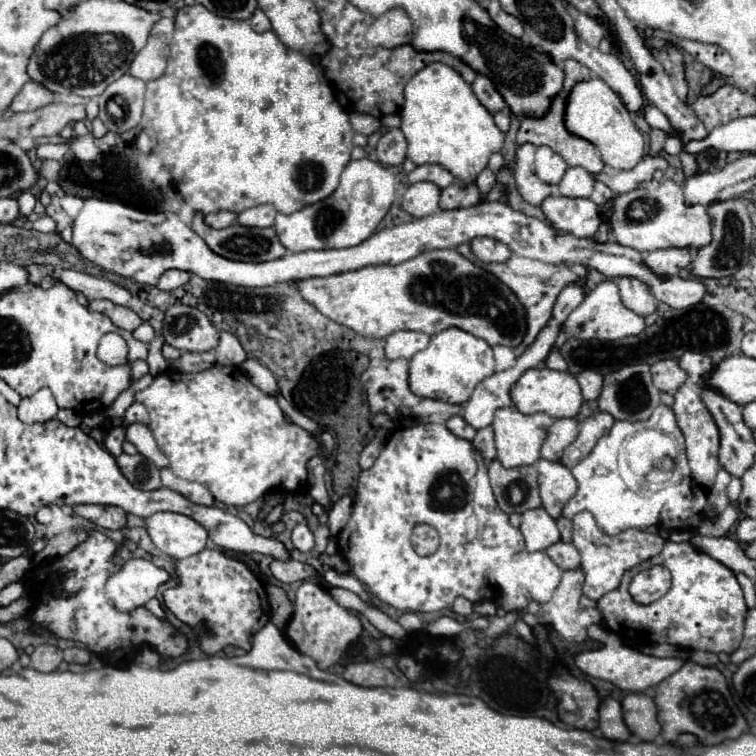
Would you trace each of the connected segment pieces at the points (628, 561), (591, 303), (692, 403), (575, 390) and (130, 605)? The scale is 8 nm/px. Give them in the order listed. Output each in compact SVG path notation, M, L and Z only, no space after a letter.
M578 512L572 518L572 526L574 526L574 532L572 532L574 546L578 548L578 552L582 556L582 572L586 576L584 594L592 600L600 600L604 594L616 590L620 586L622 576L630 568L660 554L662 546L664 546L664 538L660 534L650 534L644 530L624 530L618 536L608 536L598 528L598 524L590 512Z
M604 280L600 282L584 300L582 304L566 318L566 322L560 328L558 340L554 348L560 348L568 338L582 338L582 340L620 340L626 336L636 336L646 328L644 318L638 316L636 312L628 310L618 294L618 286L614 280Z
M684 384L676 390L672 410L674 410L674 416L676 416L678 428L682 430L684 438L686 438L686 456L688 456L688 464L690 464L694 482L700 484L700 486L712 486L714 478L716 478L716 472L720 470L720 464L718 464L718 444L720 444L720 440L718 440L718 428L714 424L712 414L704 406L698 390L690 384Z
M546 366L542 368L530 368L526 370L520 380L512 386L510 390L510 398L514 402L514 406L524 412L524 414L536 414L536 412L544 412L552 418L572 418L578 414L584 398L580 392L580 386L576 382L576 378L568 372L556 372L550 370Z
M130 558L108 578L104 592L116 610L130 612L152 600L156 596L156 588L168 578L168 572L156 568L150 560Z

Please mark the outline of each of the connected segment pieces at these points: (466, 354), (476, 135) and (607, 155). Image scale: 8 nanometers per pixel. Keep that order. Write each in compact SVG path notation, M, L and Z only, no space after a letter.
M446 328L440 334L432 336L428 348L418 352L410 360L410 390L422 398L464 404L474 392L476 384L480 384L480 380L492 374L494 374L492 348L484 340L472 336L470 332L464 332L460 328Z
M442 62L426 66L406 84L400 120L400 130L408 140L408 158L414 164L440 164L462 184L476 182L490 154L504 146L504 134L496 128L492 114L476 100L464 78Z
M600 78L578 82L572 88L566 104L566 128L572 134L600 146L604 164L614 170L632 170L644 156L644 138L636 128L628 108L624 108L620 96L612 92L612 88L608 88L608 84L604 84Z

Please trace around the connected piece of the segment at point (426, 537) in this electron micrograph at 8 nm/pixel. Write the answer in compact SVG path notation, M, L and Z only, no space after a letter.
M418 524L412 530L412 544L420 556L428 556L438 548L438 532L428 524Z

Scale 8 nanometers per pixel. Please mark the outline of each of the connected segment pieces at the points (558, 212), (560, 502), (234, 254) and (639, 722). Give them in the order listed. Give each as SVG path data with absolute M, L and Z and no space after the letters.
M548 196L540 208L556 230L580 238L592 238L602 224L602 210L588 198L568 200L568 196Z
M540 460L538 462L538 484L540 484L540 496L544 510L558 518L562 514L564 504L576 494L576 478L562 462L552 460Z
M194 214L192 230L220 256L240 262L268 262L286 254L274 228L246 228L232 224L214 230L202 222L202 214Z
M626 694L622 698L622 714L628 730L634 738L656 740L660 734L660 724L656 720L656 704L644 694Z

